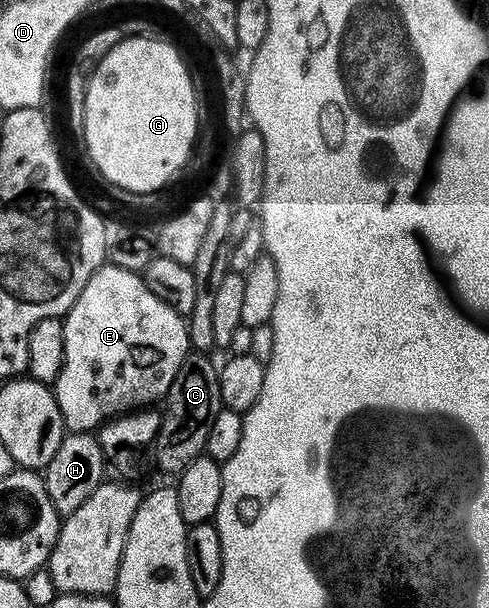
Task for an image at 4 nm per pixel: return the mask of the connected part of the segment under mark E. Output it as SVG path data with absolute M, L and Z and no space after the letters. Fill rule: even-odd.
M102 265L91 281L87 281L72 309L63 316L63 365L51 388L66 428L70 432L92 432L119 415L148 408L156 404L153 403L156 399L164 400L171 381L175 381L175 373L179 373L185 356L191 351L189 331L181 319L184 319L182 312L166 303L138 272Z

